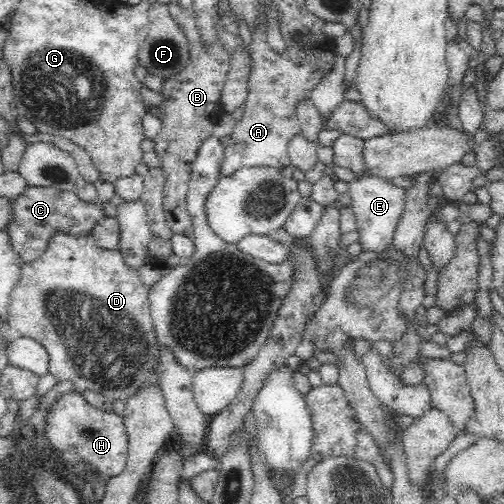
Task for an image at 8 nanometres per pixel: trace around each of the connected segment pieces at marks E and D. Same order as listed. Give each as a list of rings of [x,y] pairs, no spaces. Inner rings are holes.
[[[368,174],[347,182],[347,185],[355,224],[359,230],[359,243],[363,250],[378,253],[391,251],[395,228],[398,227],[405,210],[407,189]]]
[[[62,230],[60,233],[54,233],[48,242],[44,252],[35,258],[32,262],[23,263],[20,266],[20,278],[12,286],[9,294],[9,306],[7,316],[8,331],[17,336],[33,338],[38,341],[48,353],[48,373],[53,374],[58,382],[72,382],[72,388],[76,392],[84,390],[98,391],[104,395],[106,400],[115,401],[120,398],[132,397],[144,384],[156,377],[155,360],[158,352],[157,338],[155,328],[153,327],[153,318],[149,309],[148,288],[139,277],[138,268],[132,268],[123,261],[122,253],[116,250],[108,250],[95,244],[92,230],[84,235],[69,234]]]

